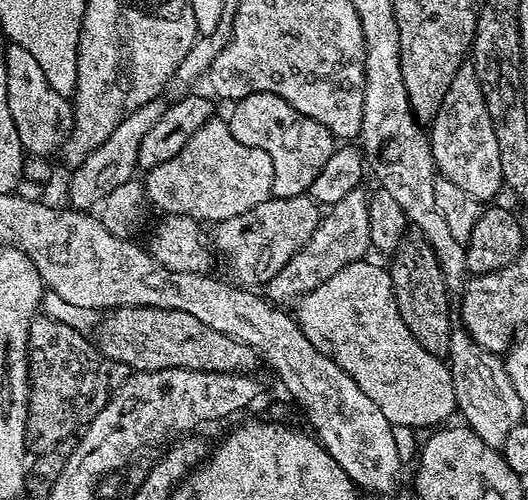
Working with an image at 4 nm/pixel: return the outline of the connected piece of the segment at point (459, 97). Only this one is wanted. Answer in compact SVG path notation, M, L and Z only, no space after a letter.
M473 64L459 65L456 75L452 75L452 83L448 83L438 114L429 122L428 136L435 170L469 200L490 203L497 198L494 196L498 192L503 192L498 131L488 115L482 84L474 73Z

